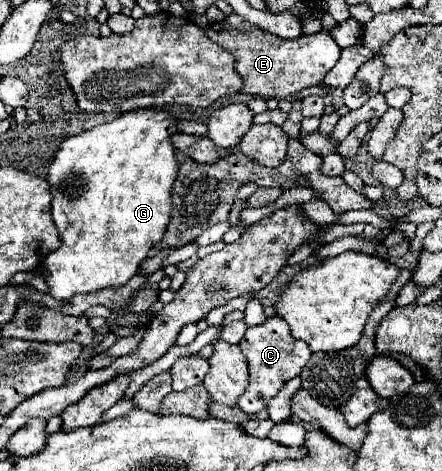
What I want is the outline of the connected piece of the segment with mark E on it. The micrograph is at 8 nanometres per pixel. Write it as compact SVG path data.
M240 20L240 32L214 32L210 40L224 46L236 58L236 72L244 78L244 88L240 92L270 98L286 98L300 92L302 88L320 84L324 74L336 64L340 56L338 46L320 48L308 42L282 40L244 20Z

